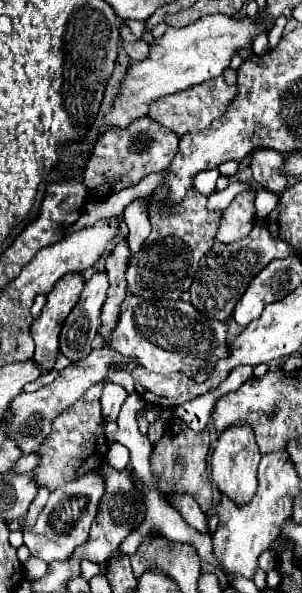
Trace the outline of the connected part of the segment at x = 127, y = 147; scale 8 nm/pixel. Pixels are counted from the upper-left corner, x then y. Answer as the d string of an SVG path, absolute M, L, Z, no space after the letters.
M150 117L136 119L128 129L106 129L94 145L94 153L88 159L86 171L84 171L84 183L90 191L94 189L114 189L114 187L132 187L138 181L142 181L150 173L164 171L168 163L174 159L178 151L178 135L158 123L154 123Z

